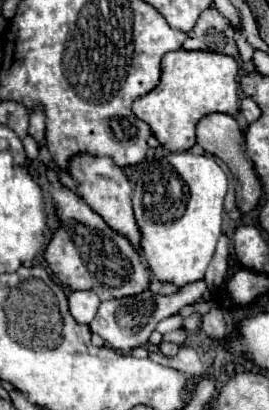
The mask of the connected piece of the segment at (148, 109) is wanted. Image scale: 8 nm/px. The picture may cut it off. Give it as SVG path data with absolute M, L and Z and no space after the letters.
M171 51L163 57L163 75L159 85L133 101L133 113L145 121L157 141L169 151L189 151L195 143L195 125L209 113L239 113L237 99L239 63L221 53L209 51Z

